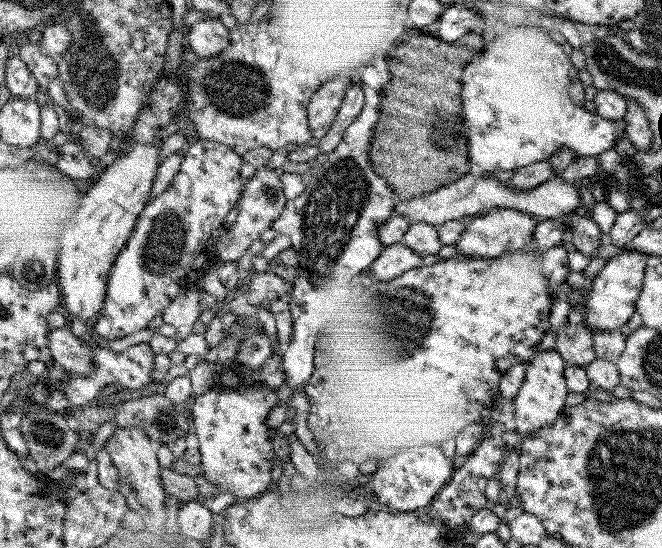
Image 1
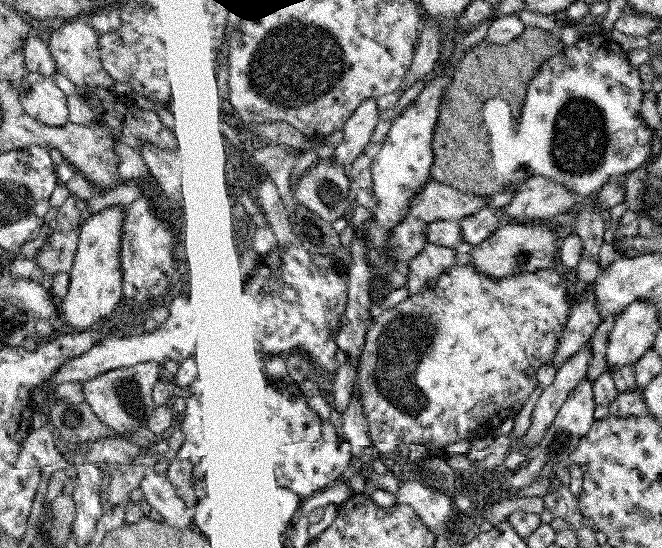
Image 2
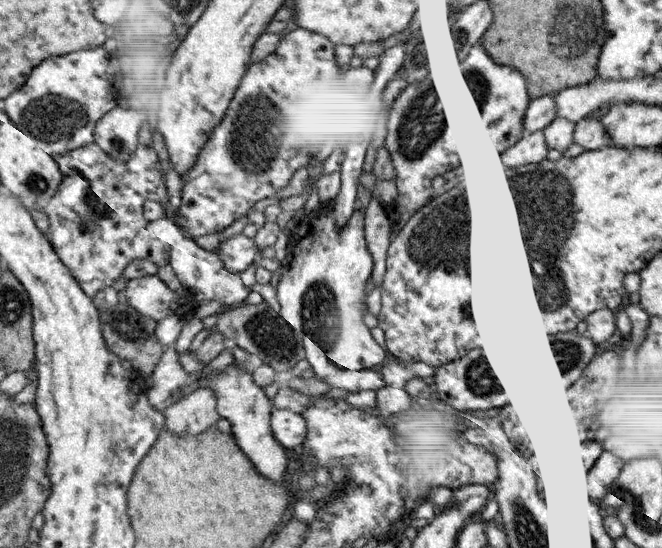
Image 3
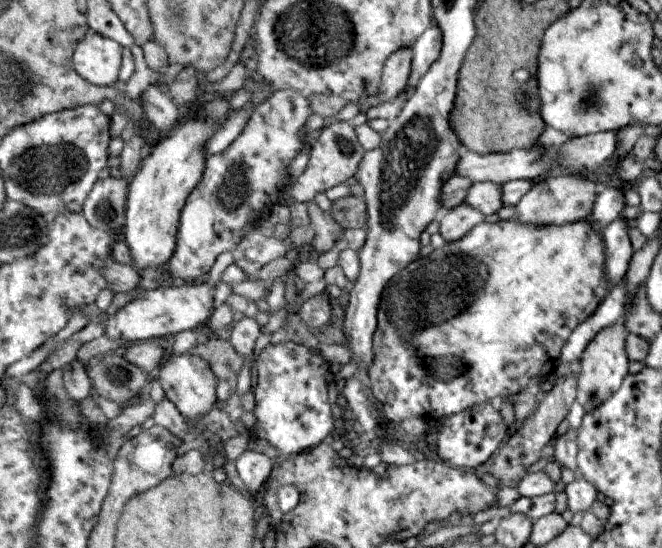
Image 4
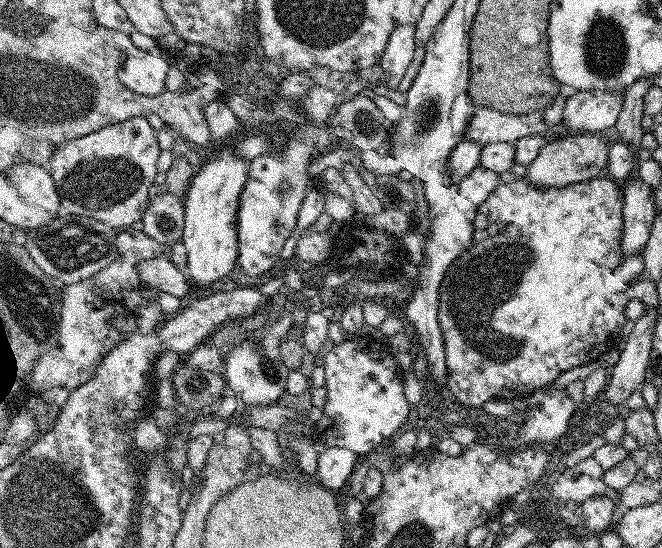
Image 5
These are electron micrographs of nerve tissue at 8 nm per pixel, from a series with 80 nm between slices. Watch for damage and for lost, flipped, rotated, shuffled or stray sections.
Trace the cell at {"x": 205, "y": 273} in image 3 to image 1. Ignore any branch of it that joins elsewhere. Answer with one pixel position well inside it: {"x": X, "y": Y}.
{"x": 74, "y": 355}

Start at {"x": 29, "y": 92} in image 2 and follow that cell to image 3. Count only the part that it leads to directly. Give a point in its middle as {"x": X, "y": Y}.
{"x": 111, "y": 0}

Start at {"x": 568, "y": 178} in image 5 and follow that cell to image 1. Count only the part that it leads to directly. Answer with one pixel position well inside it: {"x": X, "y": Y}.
{"x": 497, "y": 232}

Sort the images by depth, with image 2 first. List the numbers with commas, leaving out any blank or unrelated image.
2, 5, 4, 1, 3

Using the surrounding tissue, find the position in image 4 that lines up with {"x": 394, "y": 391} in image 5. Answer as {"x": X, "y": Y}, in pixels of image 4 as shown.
{"x": 320, "y": 402}

